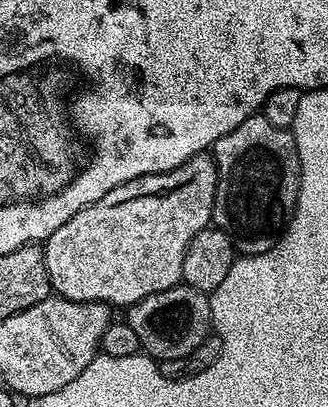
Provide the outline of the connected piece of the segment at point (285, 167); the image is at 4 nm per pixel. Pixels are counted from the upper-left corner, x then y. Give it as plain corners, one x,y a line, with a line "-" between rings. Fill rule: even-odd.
254,114
216,140
211,155
217,163
212,223
228,230
238,253
263,254
284,232
297,205
301,159
292,131

